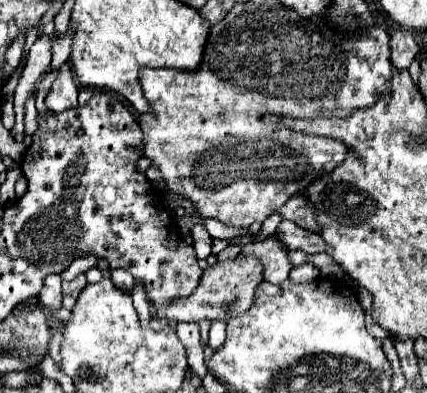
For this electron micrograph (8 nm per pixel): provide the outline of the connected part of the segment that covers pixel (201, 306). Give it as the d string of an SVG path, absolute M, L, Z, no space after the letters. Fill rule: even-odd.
M235 258L231 262L217 262L215 266L209 266L199 286L189 296L179 296L177 300L171 300L167 304L155 304L151 302L151 318L167 318L175 322L201 322L201 320L227 320L227 316L235 316L235 312L243 312L243 308L251 306L251 296L263 280L261 264L255 258ZM239 298L239 302L235 302Z

